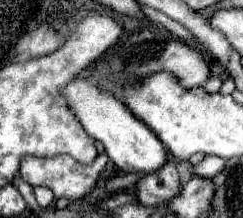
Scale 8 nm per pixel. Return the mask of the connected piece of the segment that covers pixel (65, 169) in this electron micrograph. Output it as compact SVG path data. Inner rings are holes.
M66 154L58 158L24 158L20 174L30 186L50 188L54 198L66 196L70 200L78 200L94 188L106 162L106 154L98 154L90 164L80 164Z

